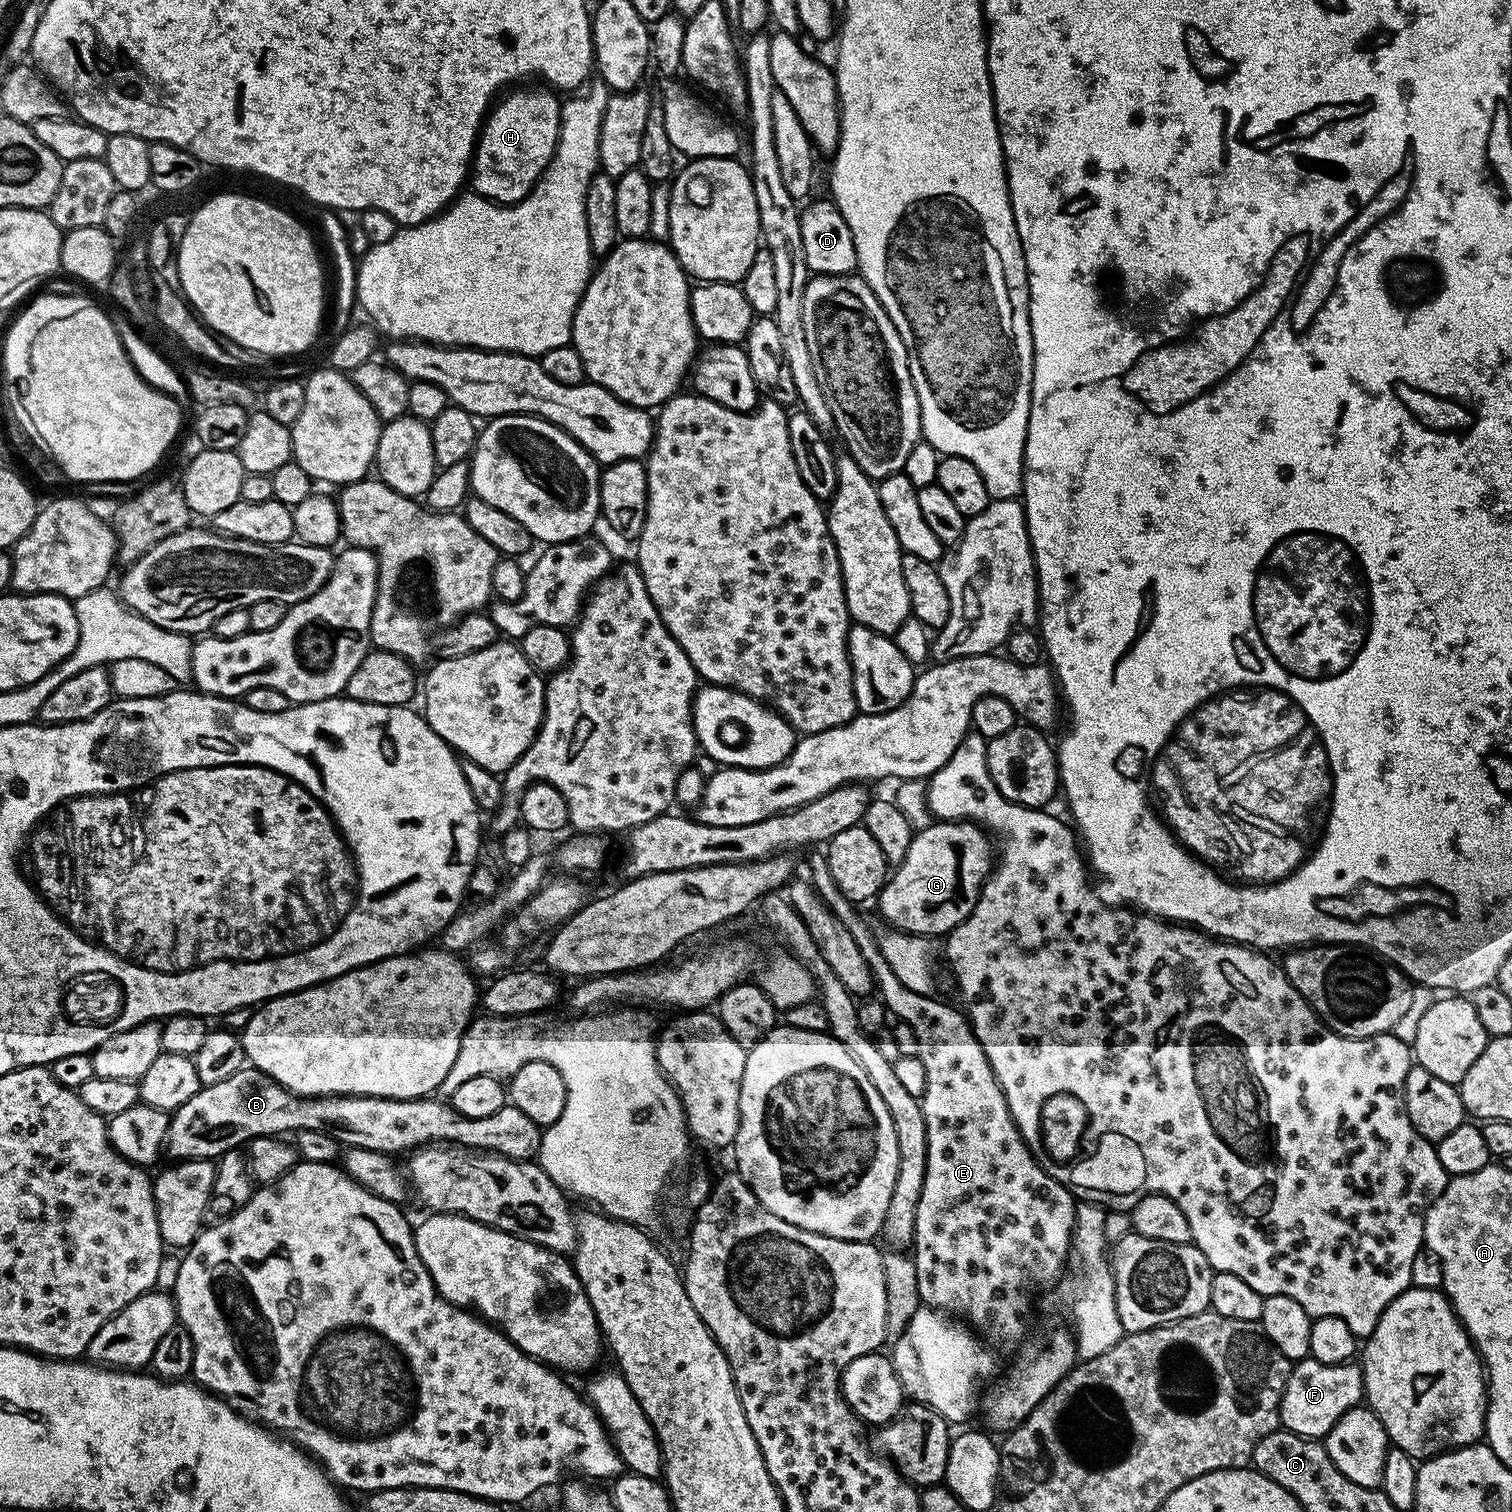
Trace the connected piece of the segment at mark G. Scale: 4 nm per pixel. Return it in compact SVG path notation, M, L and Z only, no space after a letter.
M934 822L928 828L919 829L913 835L903 862L895 865L878 897L880 912L888 926L917 938L944 938L954 931L974 910L984 881L993 871L992 844L987 838L985 829L971 822Z

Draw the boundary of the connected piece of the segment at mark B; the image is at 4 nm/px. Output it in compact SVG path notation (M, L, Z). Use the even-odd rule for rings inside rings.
M245 1066L239 1068L234 1074L230 1074L230 1078L226 1078L223 1082L216 1082L214 1084L205 1084L196 1091L194 1098L190 1098L190 1102L186 1102L175 1112L171 1113L168 1121L168 1138L166 1141L166 1152L173 1157L173 1161L179 1162L182 1160L211 1160L215 1161L217 1158L224 1158L228 1155L227 1152L231 1148L247 1145L248 1141L253 1140L256 1136L274 1136L279 1137L281 1134L295 1134L302 1130L316 1130L327 1132L334 1139L340 1141L341 1145L349 1148L365 1148L366 1150L378 1151L387 1154L397 1154L396 1152L404 1152L403 1154L411 1153L417 1148L435 1145L437 1142L447 1142L452 1146L459 1146L461 1148L471 1148L482 1152L496 1152L499 1156L508 1156L511 1160L527 1160L531 1161L533 1158L540 1155L540 1137L542 1129L539 1124L534 1122L534 1118L529 1118L526 1114L522 1114L522 1110L506 1106L502 1110L497 1110L495 1114L490 1114L490 1118L466 1118L462 1114L458 1114L452 1109L451 1103L445 1102L444 1104L437 1098L421 1098L419 1100L391 1100L390 1098L382 1098L381 1096L313 1096L311 1098L306 1096L295 1096L290 1090L286 1090L274 1078L270 1078L262 1070Z

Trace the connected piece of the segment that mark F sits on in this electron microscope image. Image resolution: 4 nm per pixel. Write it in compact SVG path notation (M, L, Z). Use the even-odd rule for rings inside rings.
M1311 1358L1297 1360L1280 1396L1280 1422L1285 1432L1323 1438L1342 1414L1357 1407L1364 1399L1364 1369L1359 1363L1323 1364Z

